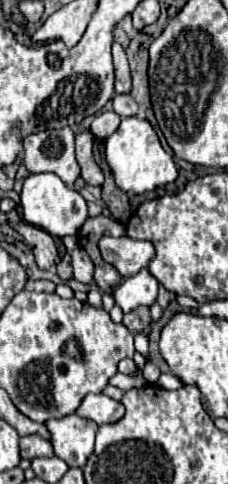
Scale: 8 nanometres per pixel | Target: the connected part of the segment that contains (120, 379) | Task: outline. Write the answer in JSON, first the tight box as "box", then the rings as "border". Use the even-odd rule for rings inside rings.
{"box":[110,372,146,390],"border":[[[116,372],[112,378],[110,378],[110,384],[120,388],[120,390],[130,390],[130,388],[140,388],[146,384],[144,378],[136,378],[136,376],[130,376],[130,374],[122,374],[122,372]]]}

